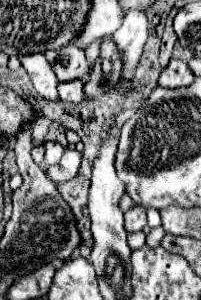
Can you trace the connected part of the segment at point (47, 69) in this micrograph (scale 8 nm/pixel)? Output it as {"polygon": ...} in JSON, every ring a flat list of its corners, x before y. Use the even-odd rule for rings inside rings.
{"polygon":[[32,53,32,55,24,55,20,57,22,67,26,69,28,77,34,83,34,89,40,97,44,97,46,101,56,101,58,99,58,79,52,71,52,65,48,63,48,59,44,57,44,53]]}

